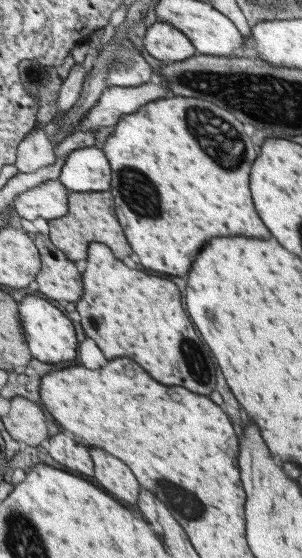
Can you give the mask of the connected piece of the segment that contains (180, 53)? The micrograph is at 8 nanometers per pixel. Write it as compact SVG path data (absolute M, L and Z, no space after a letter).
M160 20L148 28L145 46L153 58L166 63L181 62L199 53L189 36L172 23Z

